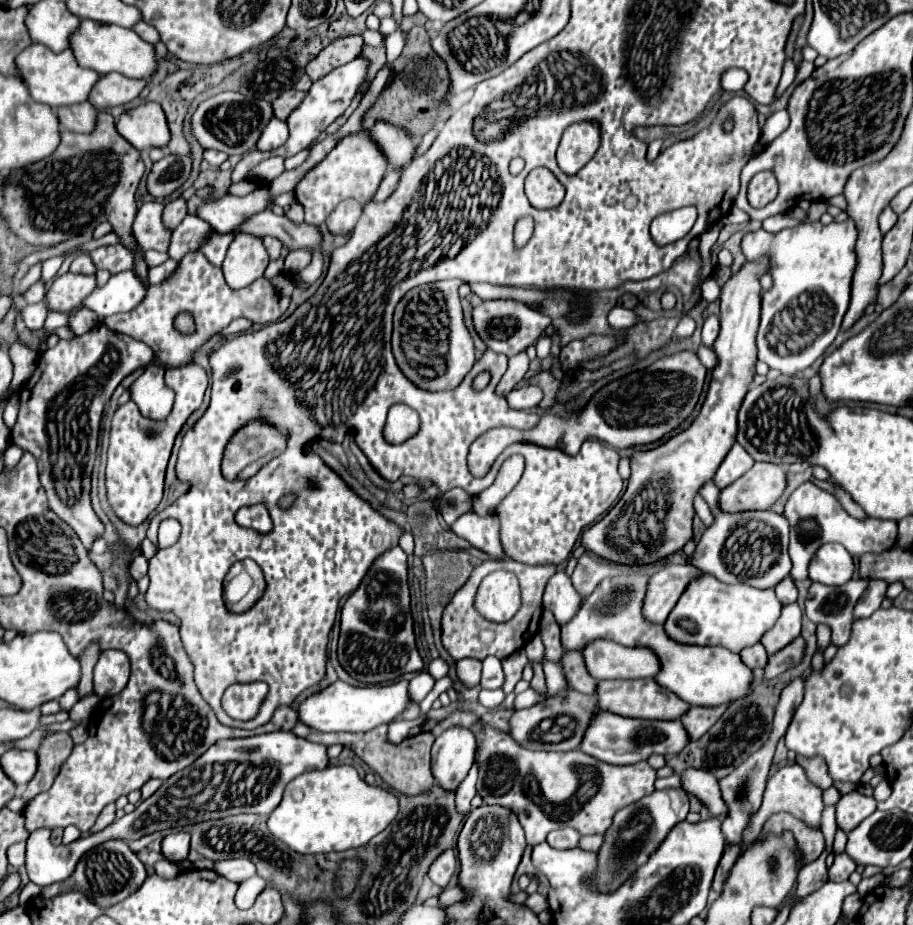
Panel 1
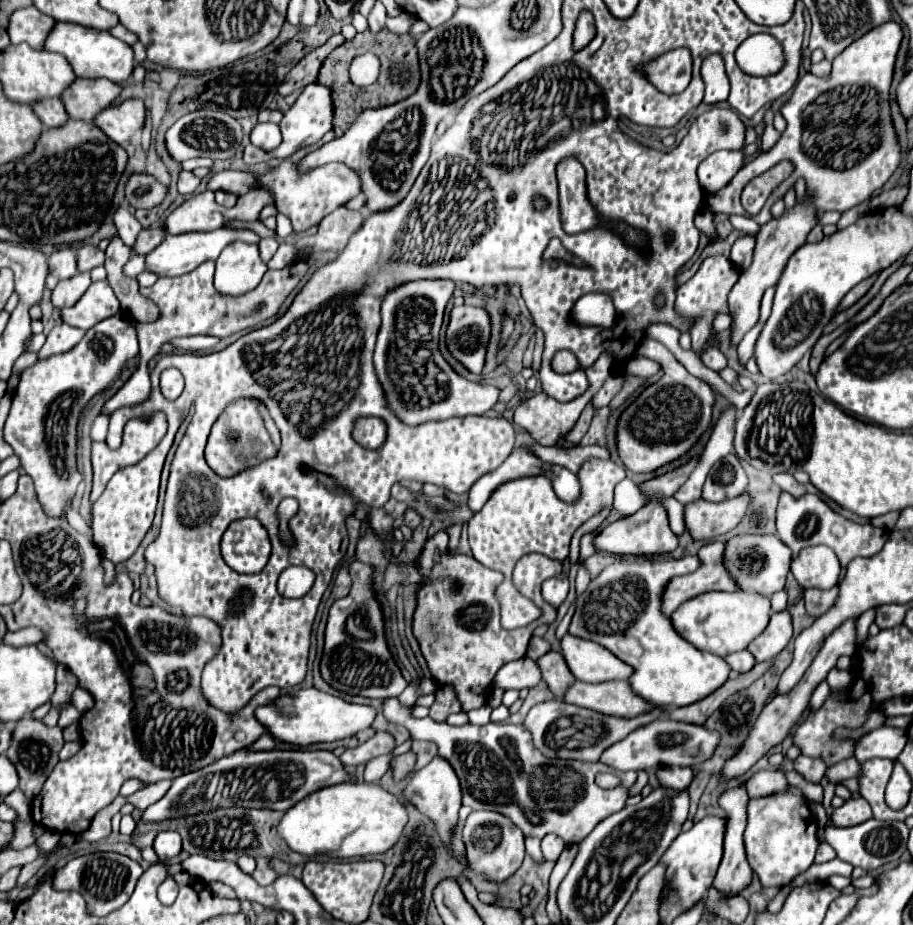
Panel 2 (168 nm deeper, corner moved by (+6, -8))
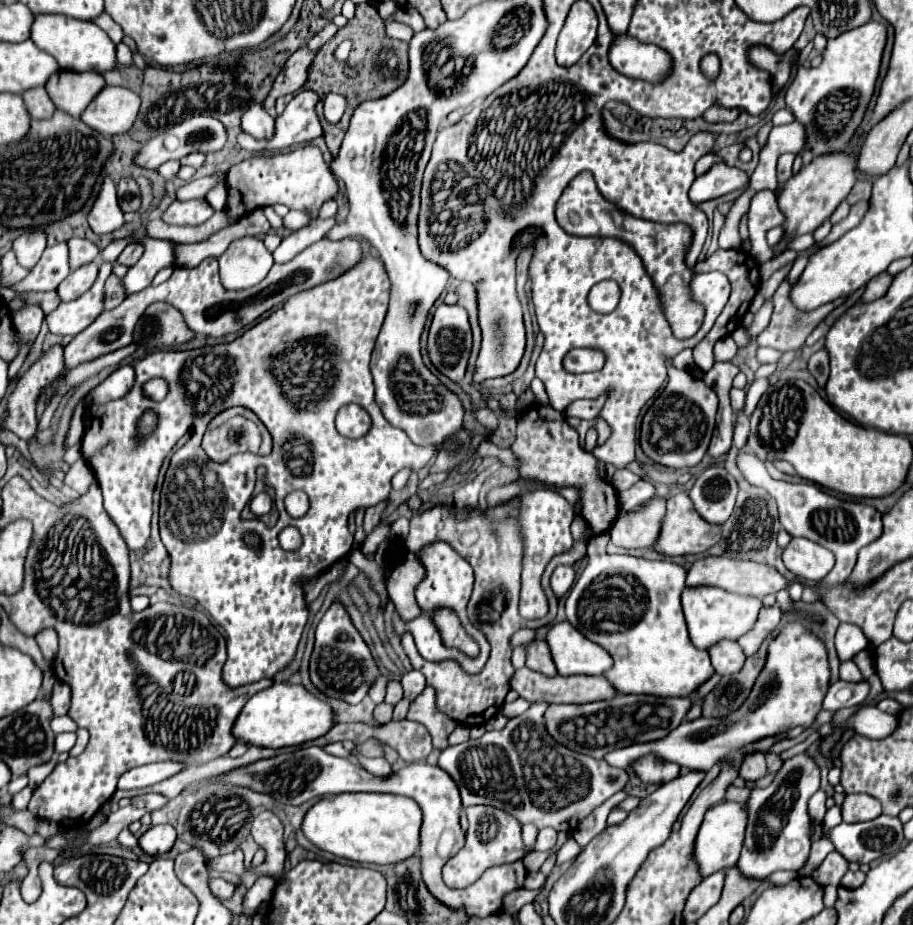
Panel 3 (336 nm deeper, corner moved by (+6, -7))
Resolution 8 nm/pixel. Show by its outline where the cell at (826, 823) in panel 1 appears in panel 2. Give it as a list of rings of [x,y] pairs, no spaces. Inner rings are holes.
[[[852,757],[828,768],[825,775],[831,782],[837,784],[844,778],[857,778],[860,771],[860,764],[855,757]]]

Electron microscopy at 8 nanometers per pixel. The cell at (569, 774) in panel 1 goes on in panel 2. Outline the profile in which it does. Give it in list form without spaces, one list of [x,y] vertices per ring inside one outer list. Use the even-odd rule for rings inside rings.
[[[388,698],[384,702],[384,716],[388,722],[404,726],[412,738],[432,740],[438,744],[438,754],[452,764],[452,768],[456,770],[456,774],[460,778],[462,796],[464,796],[466,806],[470,806],[472,810],[494,810],[494,812],[508,816],[524,832],[524,836],[544,838],[546,834],[554,832],[568,846],[580,844],[596,828],[598,822],[602,822],[606,816],[610,816],[626,806],[626,800],[630,796],[628,794],[630,786],[634,786],[634,782],[636,782],[636,772],[618,772],[616,776],[620,778],[620,786],[602,790],[594,782],[594,778],[598,772],[612,772],[610,766],[604,766],[600,762],[550,760],[532,746],[530,734],[522,726],[490,722],[486,726],[474,726],[474,724],[454,726],[454,730],[452,730],[452,726],[446,722],[436,722],[432,718],[414,718],[412,710],[414,710],[414,706],[402,706],[398,698]]]

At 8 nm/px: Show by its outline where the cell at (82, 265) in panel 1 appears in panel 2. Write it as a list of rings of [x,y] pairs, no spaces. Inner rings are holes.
[[[58,248],[50,258],[50,272],[46,278],[46,286],[52,290],[60,280],[68,280],[72,278],[78,268],[76,268],[76,252],[72,248]]]

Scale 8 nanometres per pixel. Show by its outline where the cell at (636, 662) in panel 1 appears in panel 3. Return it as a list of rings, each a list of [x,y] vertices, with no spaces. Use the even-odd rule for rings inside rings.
[[[568,621],[554,623],[546,633],[546,643],[560,675],[602,675],[612,667],[608,651],[588,641]]]

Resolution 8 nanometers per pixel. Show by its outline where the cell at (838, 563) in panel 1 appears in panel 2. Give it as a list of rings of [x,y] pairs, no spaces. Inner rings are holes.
[[[814,546],[802,550],[792,560],[790,570],[804,590],[806,588],[830,590],[840,582],[840,562],[838,556],[828,546]]]

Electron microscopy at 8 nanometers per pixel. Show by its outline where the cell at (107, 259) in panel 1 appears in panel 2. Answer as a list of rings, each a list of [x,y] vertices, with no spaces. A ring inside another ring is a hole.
[[[86,242],[78,248],[78,270],[80,272],[90,272],[92,268],[102,266],[104,260],[106,260],[106,256],[102,250],[98,250],[98,246],[92,246]]]

